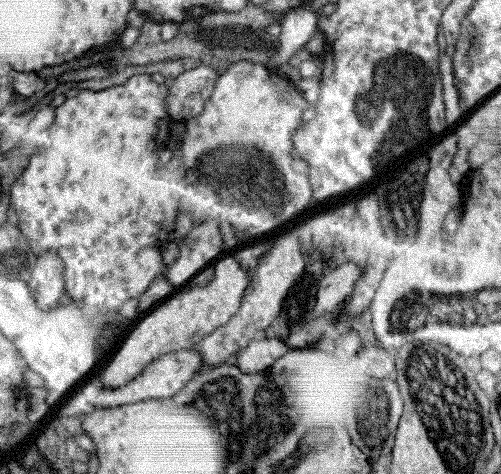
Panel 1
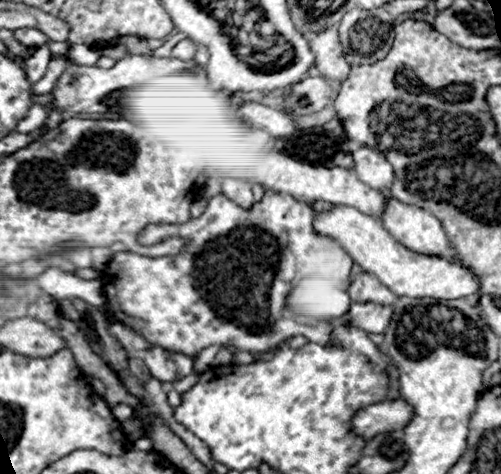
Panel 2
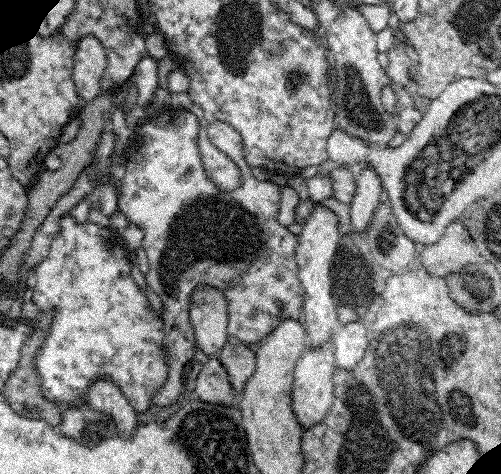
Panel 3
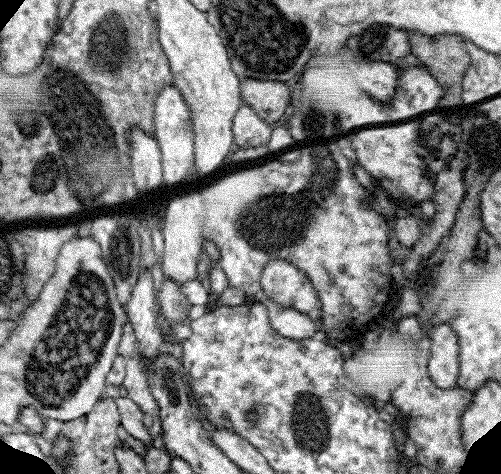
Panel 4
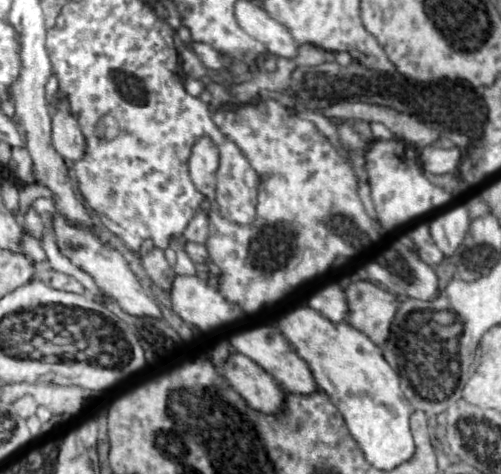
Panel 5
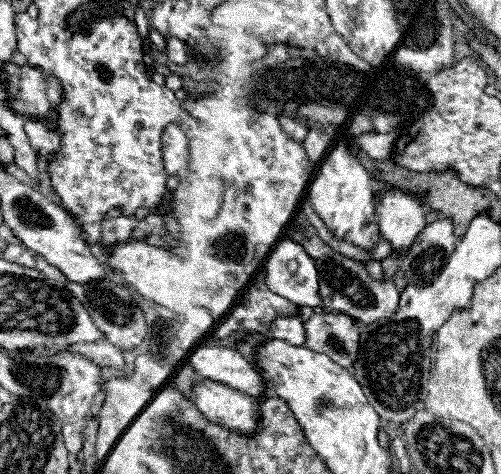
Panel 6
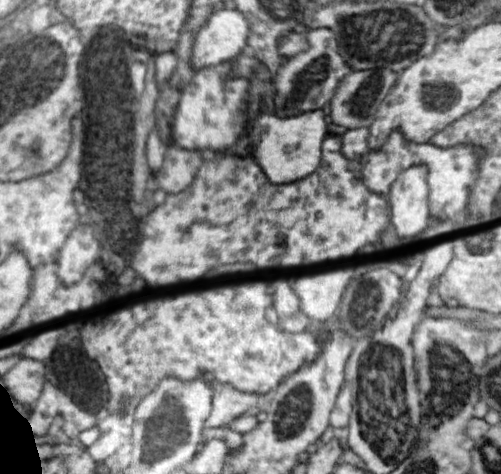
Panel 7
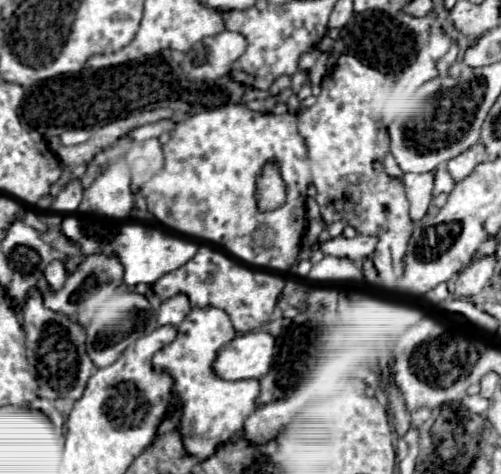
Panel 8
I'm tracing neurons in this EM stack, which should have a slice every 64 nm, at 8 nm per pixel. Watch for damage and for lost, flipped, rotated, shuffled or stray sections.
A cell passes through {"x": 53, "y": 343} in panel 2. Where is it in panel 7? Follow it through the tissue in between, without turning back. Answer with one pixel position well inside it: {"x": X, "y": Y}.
{"x": 82, "y": 249}

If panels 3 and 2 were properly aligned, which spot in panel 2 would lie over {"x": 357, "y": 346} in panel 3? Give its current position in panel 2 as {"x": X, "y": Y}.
{"x": 382, "y": 161}

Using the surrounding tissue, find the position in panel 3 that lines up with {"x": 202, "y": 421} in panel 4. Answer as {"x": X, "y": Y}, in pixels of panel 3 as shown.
{"x": 329, "y": 49}

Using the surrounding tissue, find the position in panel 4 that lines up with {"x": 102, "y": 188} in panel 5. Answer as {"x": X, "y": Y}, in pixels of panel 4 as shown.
{"x": 205, "y": 388}

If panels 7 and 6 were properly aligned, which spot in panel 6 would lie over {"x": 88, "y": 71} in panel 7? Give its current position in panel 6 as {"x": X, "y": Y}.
{"x": 395, "y": 70}

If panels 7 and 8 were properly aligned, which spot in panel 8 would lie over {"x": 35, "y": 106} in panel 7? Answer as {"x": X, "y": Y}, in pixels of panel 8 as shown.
{"x": 75, "y": 24}

